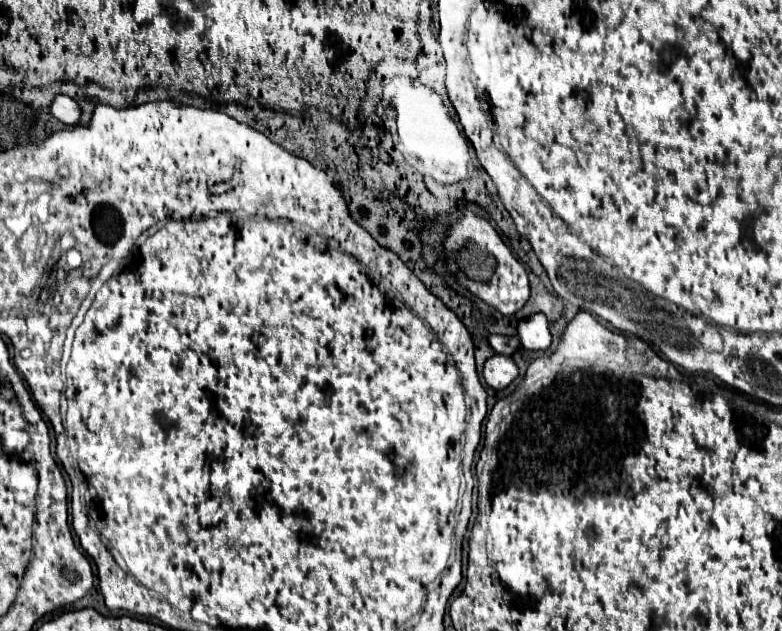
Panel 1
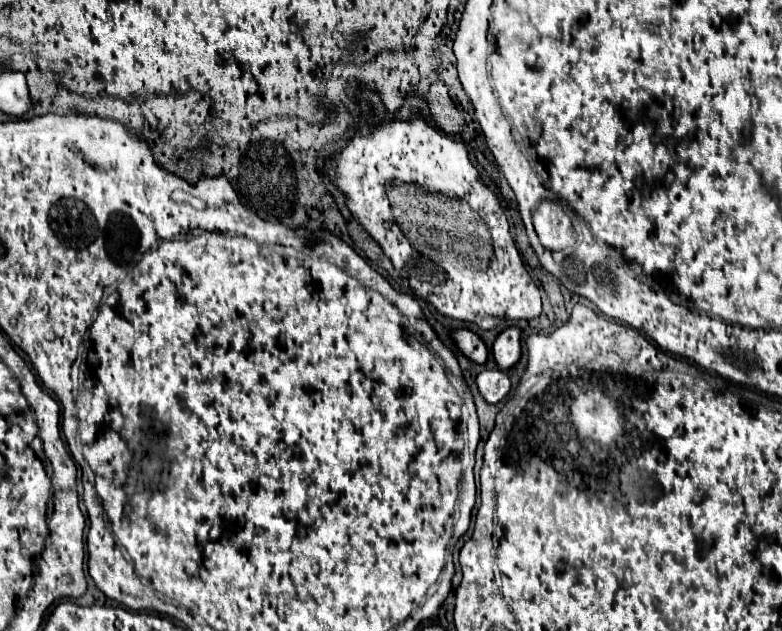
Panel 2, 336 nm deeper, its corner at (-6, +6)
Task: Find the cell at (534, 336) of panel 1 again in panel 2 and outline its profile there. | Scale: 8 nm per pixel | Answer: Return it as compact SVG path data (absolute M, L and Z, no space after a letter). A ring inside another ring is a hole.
M508 327L496 337L492 345L492 357L500 371L508 371L514 363L518 363L520 359L520 329L518 327Z

